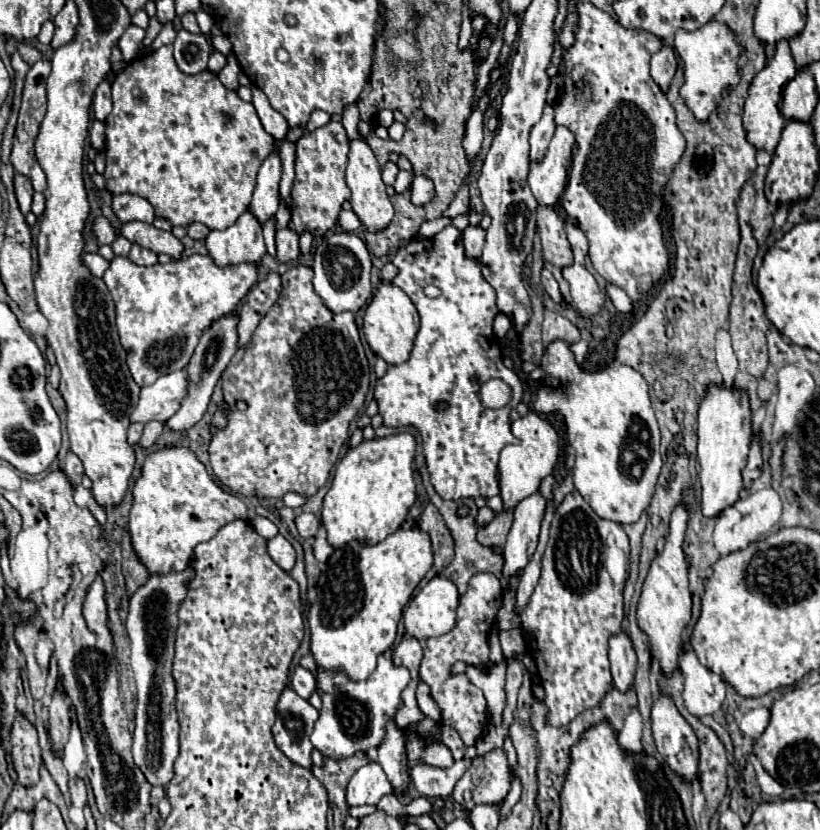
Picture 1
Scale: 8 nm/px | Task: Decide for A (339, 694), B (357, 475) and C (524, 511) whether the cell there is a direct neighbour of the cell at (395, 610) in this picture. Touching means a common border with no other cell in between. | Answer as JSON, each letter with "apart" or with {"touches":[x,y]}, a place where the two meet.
{"A":{"touches":[348,675]},"B":{"touches":[368,541]},"C":"apart"}

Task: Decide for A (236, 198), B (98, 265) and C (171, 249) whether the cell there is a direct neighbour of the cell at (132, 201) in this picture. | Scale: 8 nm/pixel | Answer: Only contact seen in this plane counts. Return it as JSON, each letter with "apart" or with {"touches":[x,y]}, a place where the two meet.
{"A":{"touches":[141,197]},"B":"apart","C":{"touches":[139,221]}}

